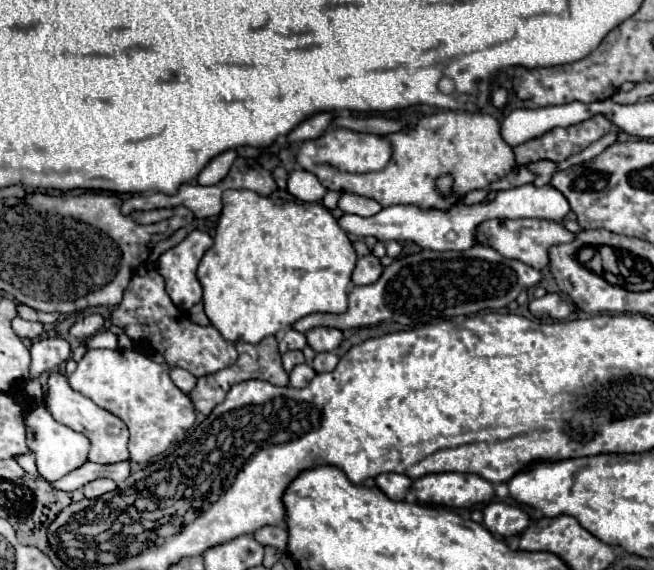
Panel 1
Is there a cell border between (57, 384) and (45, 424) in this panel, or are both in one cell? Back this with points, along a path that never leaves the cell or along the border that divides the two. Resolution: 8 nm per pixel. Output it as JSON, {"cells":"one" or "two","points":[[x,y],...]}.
{"cells":"two","points":[[42,402],[46,405],[46,408],[50,411],[56,422],[60,422],[60,424],[64,424],[64,426],[68,426],[68,428],[84,435]]}

